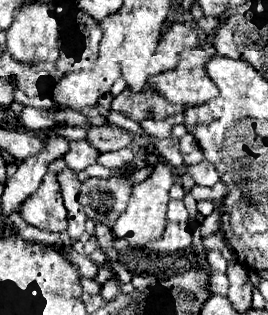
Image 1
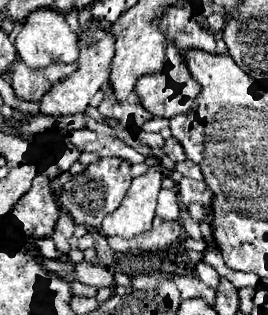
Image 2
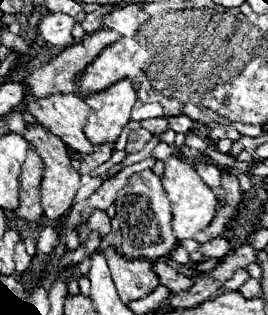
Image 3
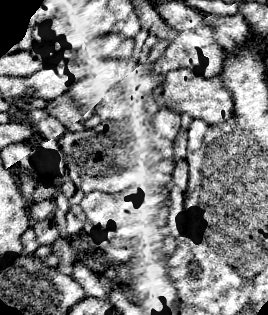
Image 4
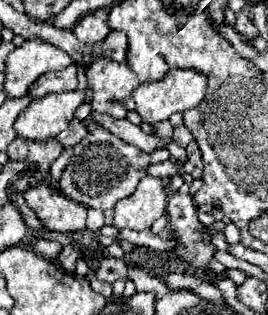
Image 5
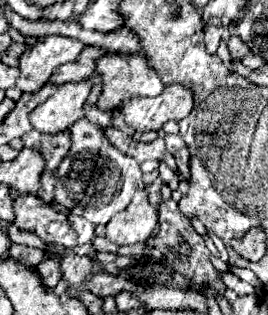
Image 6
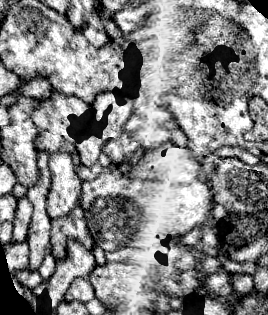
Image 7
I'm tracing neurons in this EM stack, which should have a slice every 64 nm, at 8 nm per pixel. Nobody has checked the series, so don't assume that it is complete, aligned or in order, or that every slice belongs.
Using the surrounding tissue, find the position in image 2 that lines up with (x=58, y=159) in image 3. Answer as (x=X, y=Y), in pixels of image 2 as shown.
(x=90, y=84)

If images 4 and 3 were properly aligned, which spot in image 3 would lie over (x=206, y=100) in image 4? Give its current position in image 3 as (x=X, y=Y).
(x=115, y=113)

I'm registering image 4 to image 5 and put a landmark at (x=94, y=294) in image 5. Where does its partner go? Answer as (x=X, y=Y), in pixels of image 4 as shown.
(x=21, y=242)

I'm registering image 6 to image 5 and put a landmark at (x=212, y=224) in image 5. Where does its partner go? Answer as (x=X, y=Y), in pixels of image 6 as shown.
(x=202, y=237)

